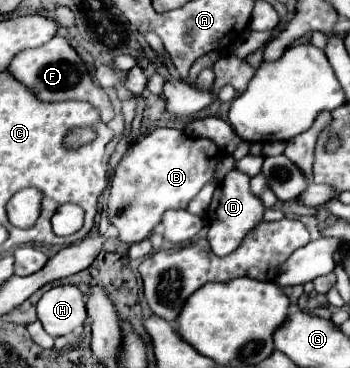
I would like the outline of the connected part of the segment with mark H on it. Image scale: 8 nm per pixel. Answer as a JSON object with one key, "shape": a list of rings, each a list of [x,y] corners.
{"shape":[[[75,285],[51,287],[37,303],[37,317],[51,337],[73,333],[87,317],[83,293]]]}

